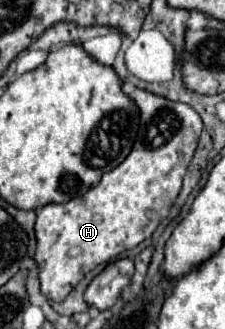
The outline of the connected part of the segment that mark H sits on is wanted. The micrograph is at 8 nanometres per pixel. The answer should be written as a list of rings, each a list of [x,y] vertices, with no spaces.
[[[131,89],[129,97],[141,109],[141,125],[137,141],[123,163],[119,163],[113,171],[105,173],[97,187],[91,187],[83,197],[75,197],[67,203],[51,203],[37,209],[37,223],[35,223],[35,237],[37,237],[37,253],[35,261],[39,265],[39,281],[41,291],[53,299],[63,301],[71,289],[97,265],[111,261],[113,257],[121,255],[127,249],[137,247],[141,241],[149,239],[151,233],[157,229],[161,219],[165,219],[181,191],[183,175],[195,155],[199,135],[203,131],[203,121],[189,107],[187,103],[171,101],[161,95],[155,95],[145,89]]]

